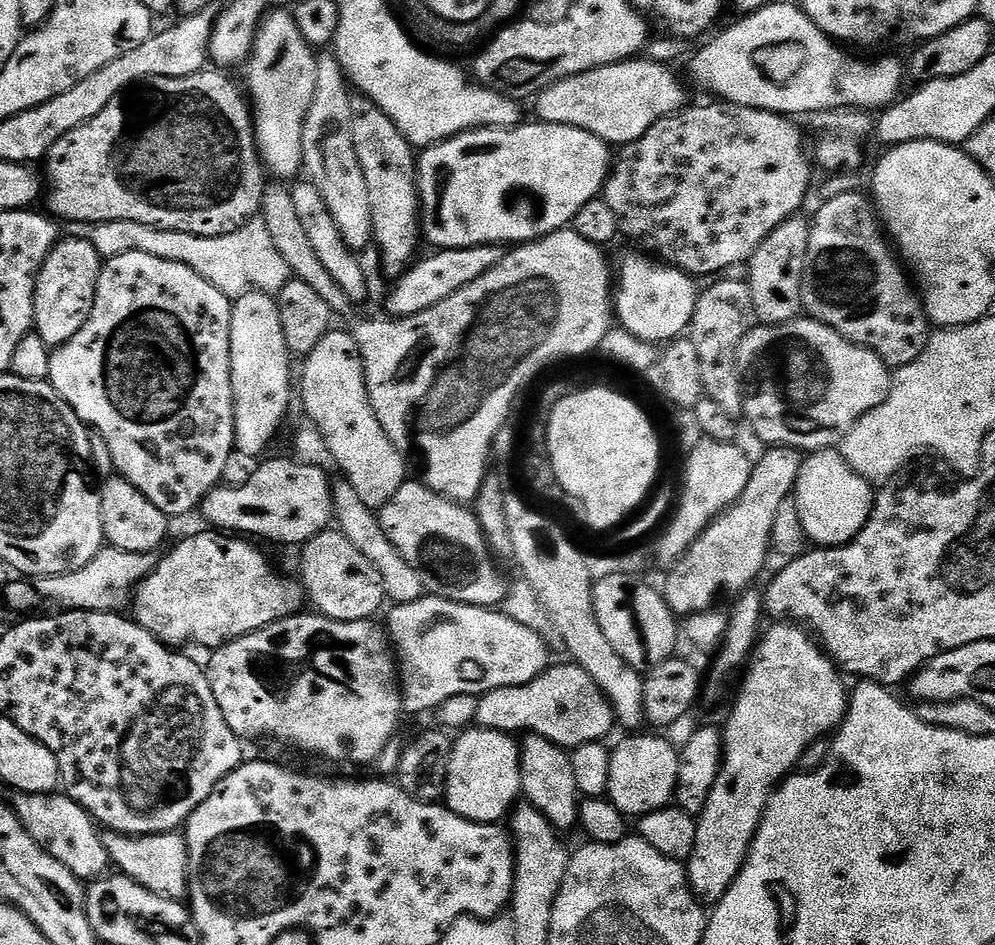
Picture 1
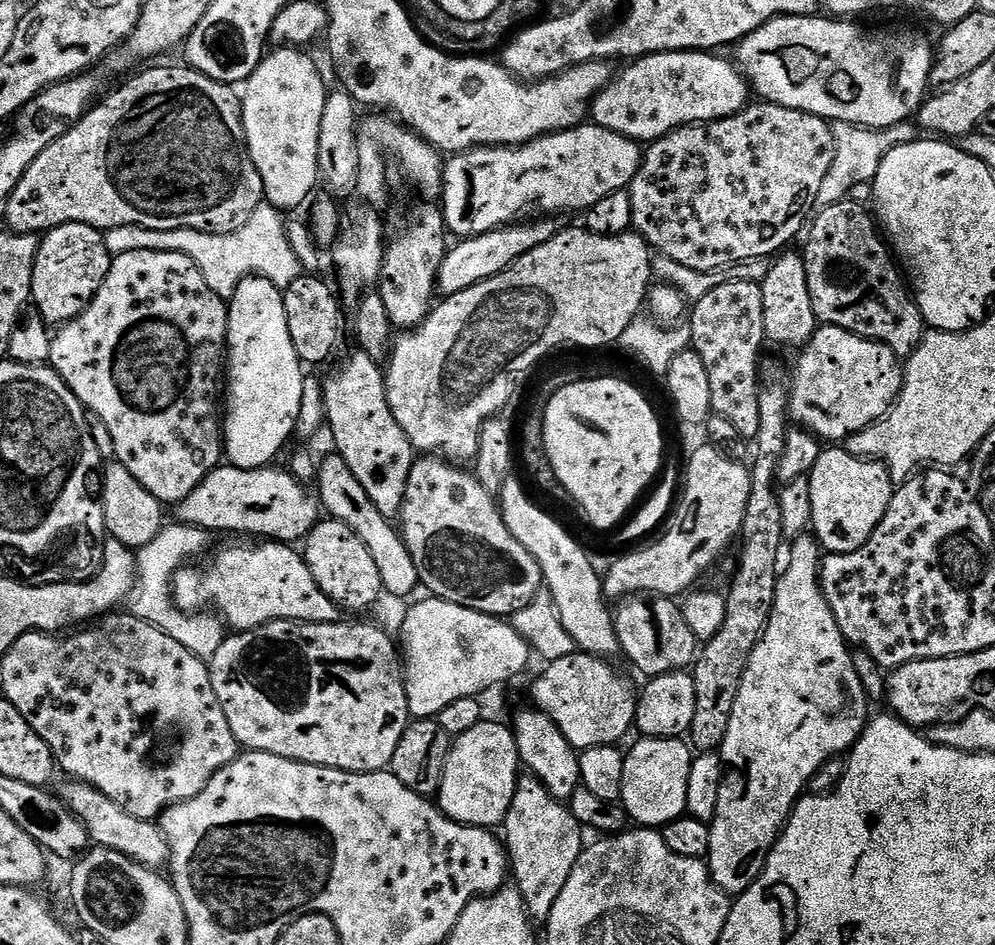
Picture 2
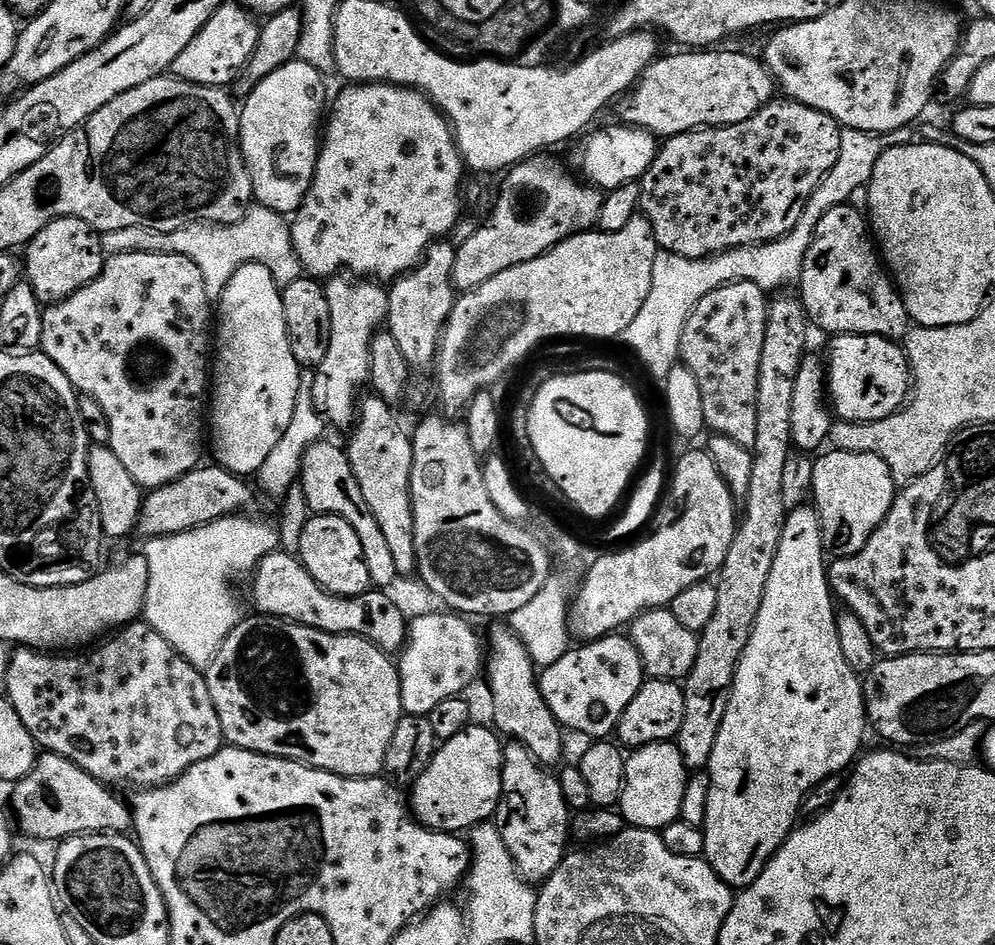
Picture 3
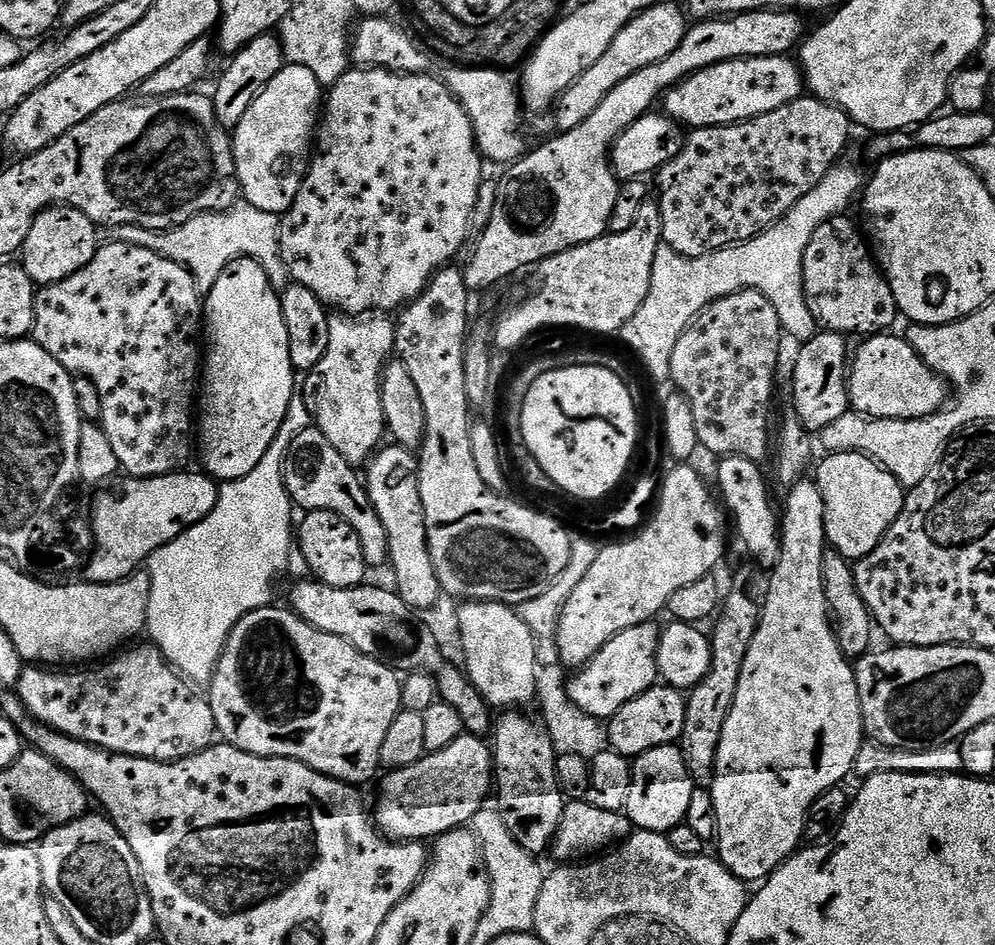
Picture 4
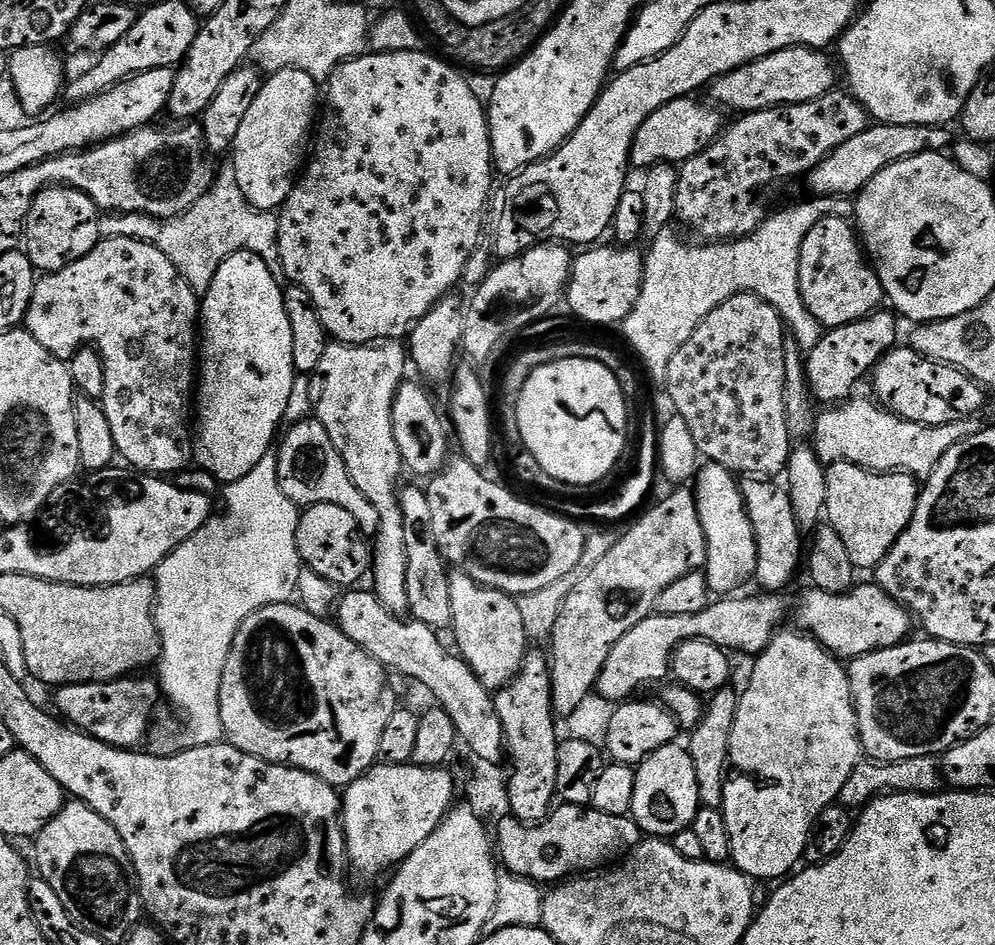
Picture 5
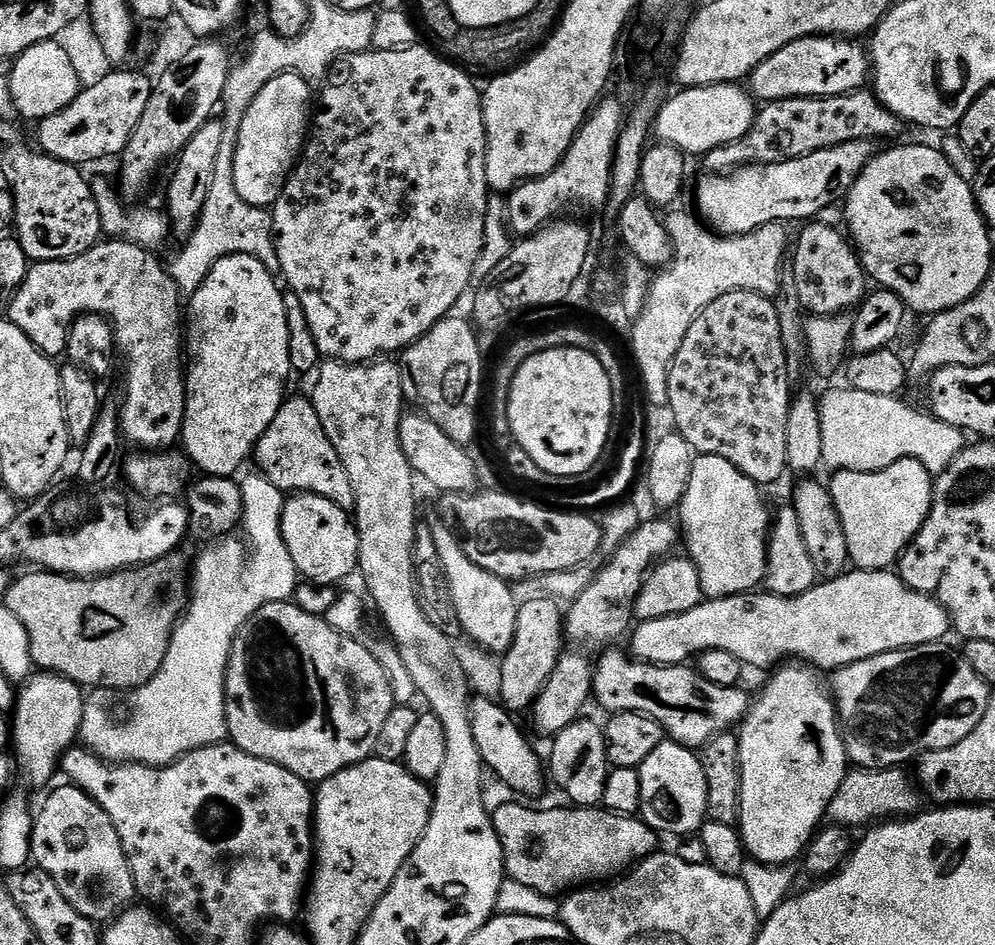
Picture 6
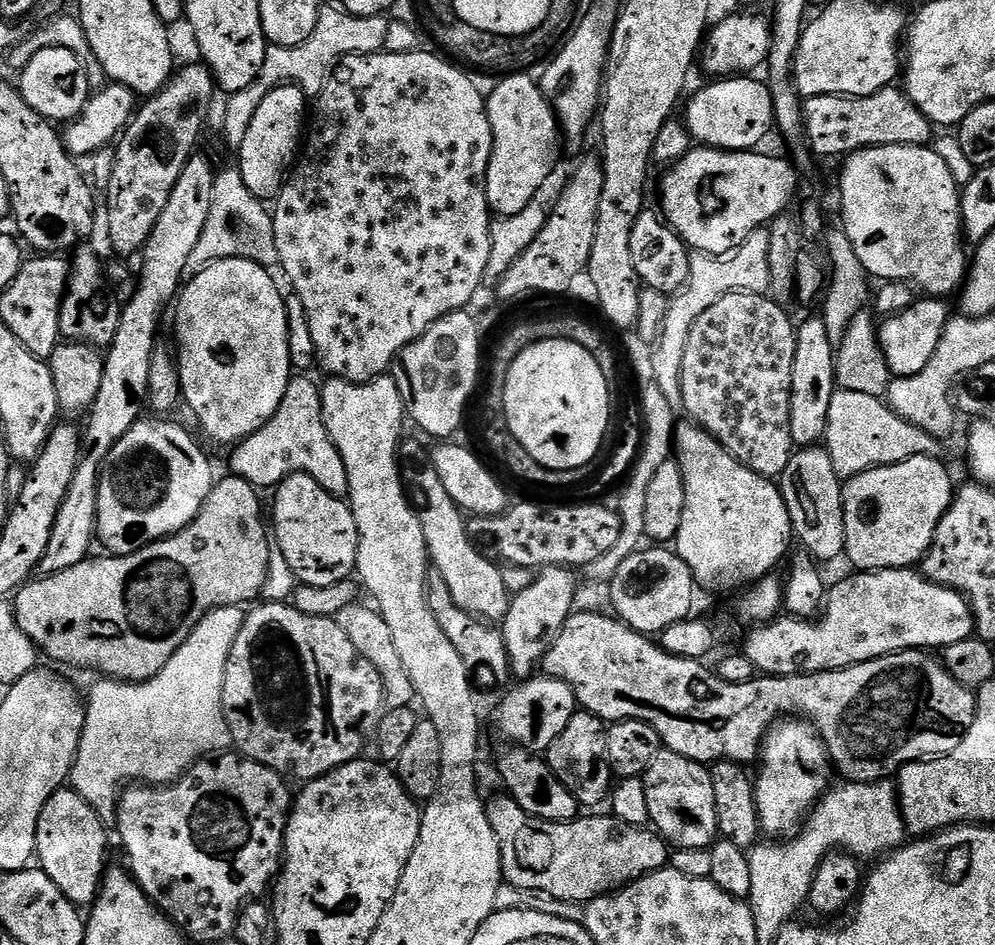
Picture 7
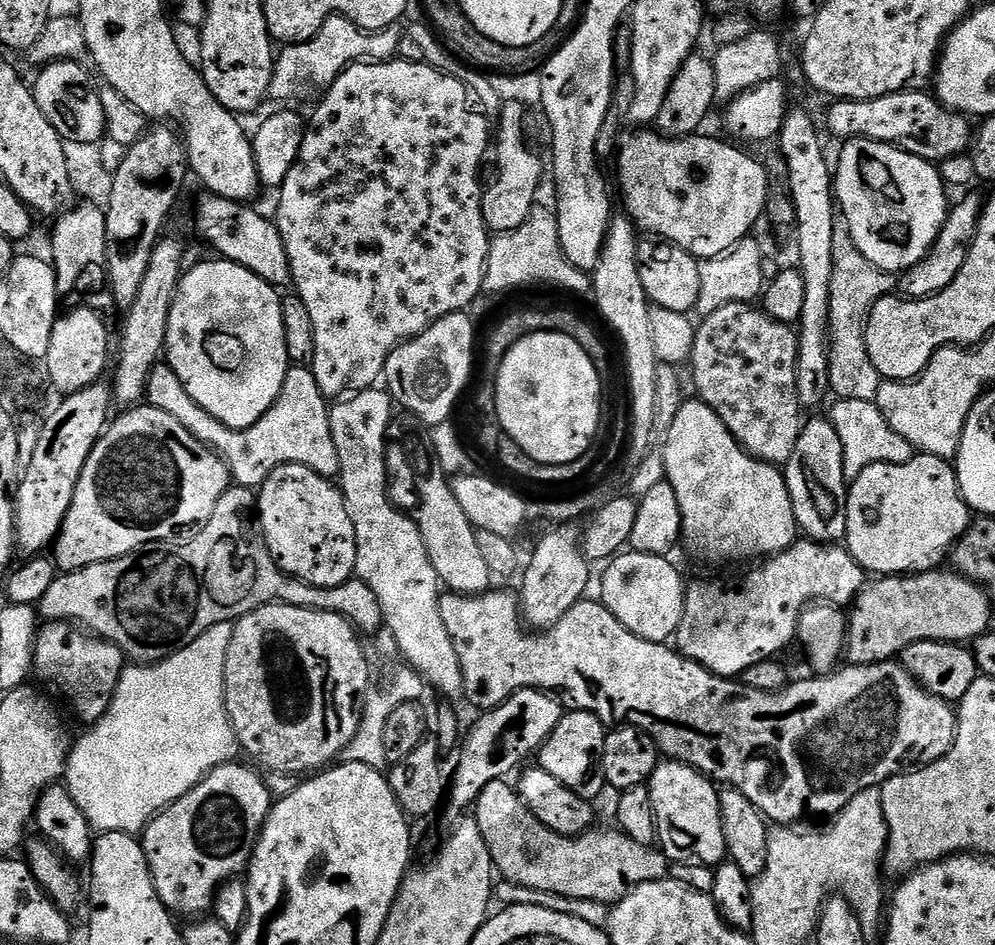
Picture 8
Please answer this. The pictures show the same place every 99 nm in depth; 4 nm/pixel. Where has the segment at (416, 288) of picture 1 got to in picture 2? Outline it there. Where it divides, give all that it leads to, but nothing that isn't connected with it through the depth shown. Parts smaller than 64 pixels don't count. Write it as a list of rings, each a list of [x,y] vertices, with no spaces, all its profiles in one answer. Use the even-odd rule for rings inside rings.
[[[540,218],[537,224],[522,224],[524,222],[513,222],[496,228],[493,232],[487,232],[481,236],[469,236],[461,239],[457,246],[449,247],[444,256],[442,266],[437,270],[436,286],[441,297],[453,296],[486,278],[494,278],[502,270],[506,270],[518,257],[542,246],[552,236],[556,235],[558,225],[555,219]]]

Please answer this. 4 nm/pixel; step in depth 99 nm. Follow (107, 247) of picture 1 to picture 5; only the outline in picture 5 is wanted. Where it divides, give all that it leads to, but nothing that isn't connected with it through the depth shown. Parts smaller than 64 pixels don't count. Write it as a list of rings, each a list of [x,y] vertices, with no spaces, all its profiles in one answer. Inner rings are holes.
[[[230,162],[219,165],[212,181],[212,189],[190,210],[181,216],[169,220],[159,220],[146,214],[133,212],[117,212],[100,217],[100,234],[105,240],[110,238],[134,238],[162,250],[170,262],[186,278],[186,282],[198,294],[208,291],[210,282],[214,282],[214,274],[218,274],[218,266],[226,262],[235,252],[253,252],[266,262],[270,274],[278,281],[284,280],[284,267],[278,250],[278,226],[280,221],[276,212],[258,210],[242,194],[238,186],[238,174]]]

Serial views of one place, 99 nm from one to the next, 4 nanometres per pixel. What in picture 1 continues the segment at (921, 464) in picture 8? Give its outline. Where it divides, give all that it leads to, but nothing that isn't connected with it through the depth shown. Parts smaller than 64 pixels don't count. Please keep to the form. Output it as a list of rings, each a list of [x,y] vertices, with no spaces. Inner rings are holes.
[[[824,448],[820,452],[804,456],[804,465],[800,468],[794,489],[794,499],[798,506],[798,518],[802,518],[802,526],[806,530],[809,541],[816,546],[838,548],[842,544],[849,544],[866,526],[872,513],[874,488],[847,464],[839,450]]]

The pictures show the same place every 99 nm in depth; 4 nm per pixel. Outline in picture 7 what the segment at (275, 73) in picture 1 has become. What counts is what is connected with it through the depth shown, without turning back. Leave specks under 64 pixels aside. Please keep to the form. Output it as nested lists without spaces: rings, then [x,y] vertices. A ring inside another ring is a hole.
[[[281,84],[279,88],[270,90],[266,98],[262,98],[262,106],[258,106],[258,110],[254,110],[254,118],[250,118],[246,138],[242,138],[242,146],[238,149],[238,167],[250,194],[260,200],[268,202],[279,196],[284,181],[297,163],[302,137],[306,132],[304,103],[306,97],[301,88],[294,84]]]

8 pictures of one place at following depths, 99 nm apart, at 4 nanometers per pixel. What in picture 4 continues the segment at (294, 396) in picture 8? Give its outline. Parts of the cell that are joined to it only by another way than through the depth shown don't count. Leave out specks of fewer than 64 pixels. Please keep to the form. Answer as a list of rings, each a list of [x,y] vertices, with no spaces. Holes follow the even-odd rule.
[[[309,426],[296,435],[284,459],[284,485],[293,505],[297,509],[304,508],[305,513],[333,512],[350,522],[362,542],[365,565],[369,569],[385,567],[388,564],[386,526],[382,526],[382,518],[378,518],[370,502],[361,473],[359,476],[356,472],[359,471],[348,464],[346,458],[334,450],[334,446],[330,446],[326,434],[315,426]]]

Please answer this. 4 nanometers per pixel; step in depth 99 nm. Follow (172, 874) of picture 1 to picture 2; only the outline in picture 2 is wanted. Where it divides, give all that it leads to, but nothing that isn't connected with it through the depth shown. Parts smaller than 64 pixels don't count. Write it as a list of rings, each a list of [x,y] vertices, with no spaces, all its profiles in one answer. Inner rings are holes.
[[[79,782],[69,783],[69,788],[62,794],[62,800],[68,811],[84,824],[88,839],[97,848],[114,850],[118,854],[128,856],[135,864],[142,864],[149,870],[156,870],[165,863],[166,845],[163,837],[155,828],[153,821],[139,820],[126,814],[110,798],[106,798],[96,788]]]

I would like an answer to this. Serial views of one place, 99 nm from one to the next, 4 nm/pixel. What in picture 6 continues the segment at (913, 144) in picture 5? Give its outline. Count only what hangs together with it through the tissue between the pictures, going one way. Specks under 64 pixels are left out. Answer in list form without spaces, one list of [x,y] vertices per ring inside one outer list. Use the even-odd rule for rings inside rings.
[[[870,140],[846,142],[842,146],[823,148],[817,152],[806,154],[802,158],[794,158],[777,164],[749,164],[747,168],[739,168],[727,174],[704,174],[700,185],[696,188],[695,211],[699,219],[713,232],[721,236],[741,236],[750,234],[767,224],[779,224],[788,220],[808,222],[819,217],[828,208],[839,205],[854,186],[854,182],[866,170],[872,157],[878,151],[877,145]]]

